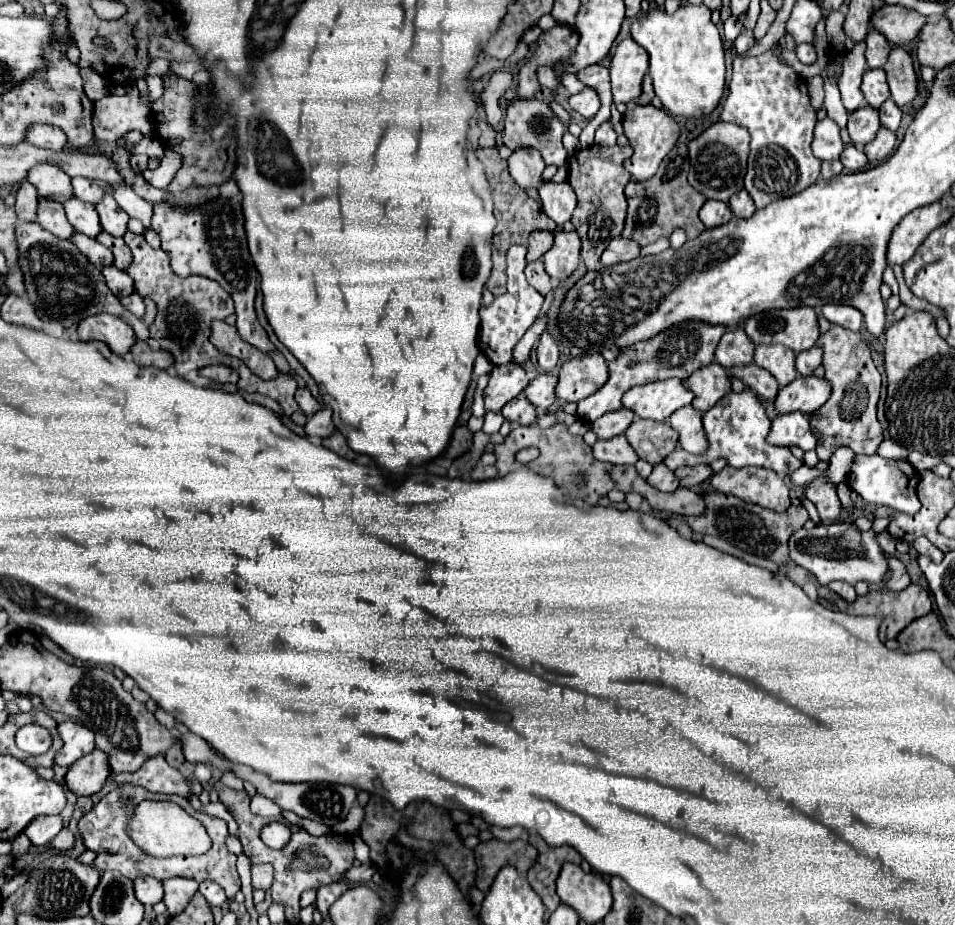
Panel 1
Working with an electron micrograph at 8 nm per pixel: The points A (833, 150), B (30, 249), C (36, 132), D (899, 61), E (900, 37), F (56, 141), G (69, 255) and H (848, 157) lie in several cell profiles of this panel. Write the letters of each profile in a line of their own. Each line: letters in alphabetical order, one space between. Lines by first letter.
A
B G
C F
D
E
H

